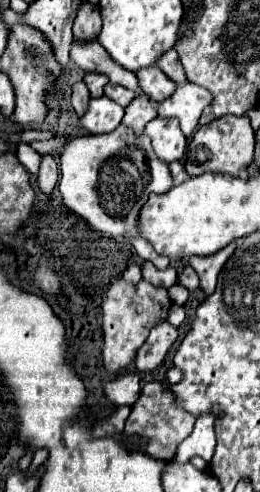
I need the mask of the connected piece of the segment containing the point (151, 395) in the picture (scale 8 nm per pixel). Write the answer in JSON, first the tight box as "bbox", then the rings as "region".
{"bbox":[123,382,195,462],"region":[[[147,382],[143,386],[143,392],[139,396],[139,400],[131,406],[131,414],[125,422],[125,430],[123,436],[133,436],[133,434],[141,434],[149,438],[149,446],[147,446],[147,454],[151,454],[153,458],[165,460],[169,462],[175,456],[177,446],[193,432],[193,424],[195,424],[195,416],[185,412],[183,408],[175,406],[173,394],[163,388],[159,382]]]}

